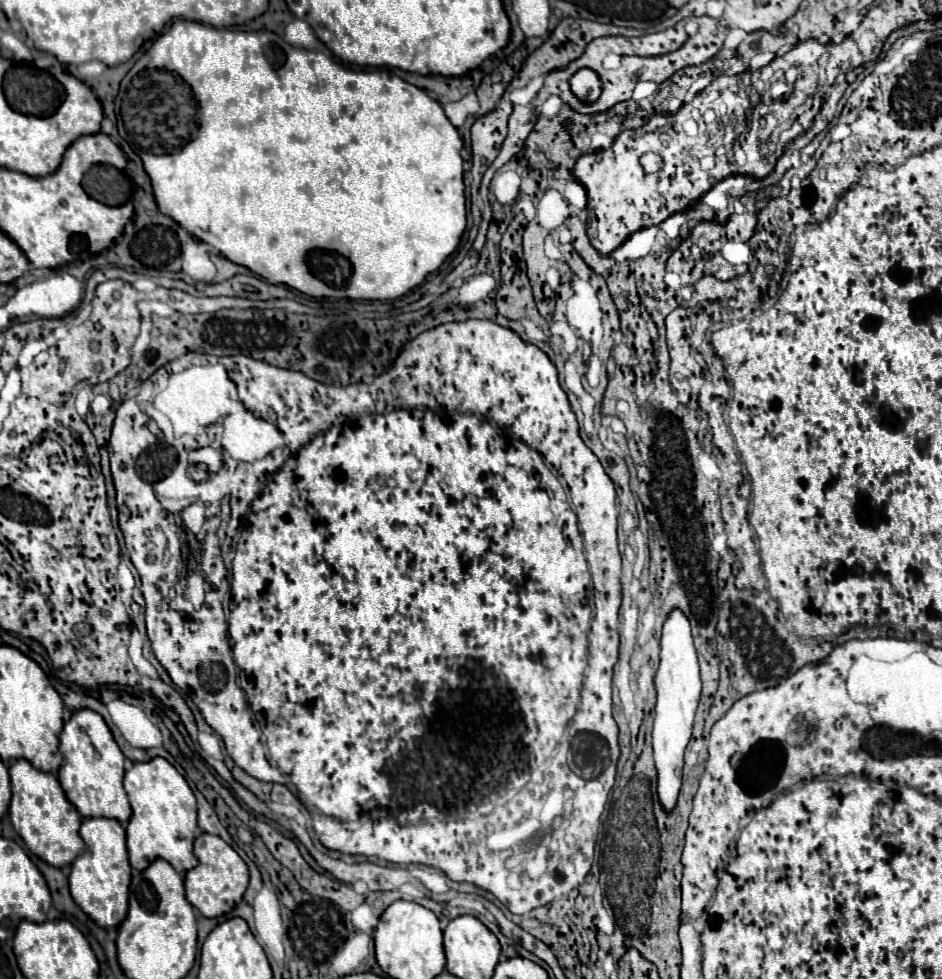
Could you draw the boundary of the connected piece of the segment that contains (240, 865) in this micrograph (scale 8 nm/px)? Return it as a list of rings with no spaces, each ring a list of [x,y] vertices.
[[[201,834],[195,838],[195,856],[199,864],[185,874],[185,890],[189,904],[205,918],[217,918],[229,914],[243,898],[249,884],[249,870],[241,856],[219,836]]]

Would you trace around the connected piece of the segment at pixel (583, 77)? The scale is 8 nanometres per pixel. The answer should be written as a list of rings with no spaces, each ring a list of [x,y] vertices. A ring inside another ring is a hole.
[[[579,70],[577,74],[573,74],[569,84],[571,92],[585,104],[595,102],[601,94],[601,80],[597,78],[597,74],[593,74],[593,70]]]

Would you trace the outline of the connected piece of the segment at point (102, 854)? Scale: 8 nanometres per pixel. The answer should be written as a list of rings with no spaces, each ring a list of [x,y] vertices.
[[[89,818],[81,824],[81,838],[87,850],[71,864],[69,888],[81,910],[101,928],[117,928],[127,916],[127,898],[131,884],[131,866],[125,846],[125,828],[117,820]]]

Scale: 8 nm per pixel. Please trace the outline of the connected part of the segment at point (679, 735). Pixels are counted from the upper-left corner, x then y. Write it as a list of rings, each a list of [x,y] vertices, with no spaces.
[[[673,610],[663,626],[661,640],[661,664],[655,676],[657,686],[657,706],[655,706],[655,726],[653,726],[653,752],[657,768],[657,796],[665,812],[671,812],[677,804],[681,776],[683,776],[683,752],[691,740],[691,726],[695,710],[701,698],[701,678],[697,652],[691,638],[691,626],[681,610]]]

